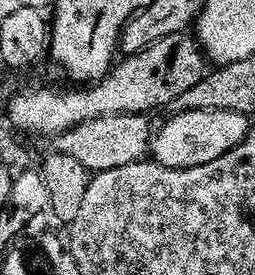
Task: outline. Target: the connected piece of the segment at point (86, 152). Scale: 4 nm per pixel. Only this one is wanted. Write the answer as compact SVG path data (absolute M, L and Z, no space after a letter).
M113 114L93 119L61 134L57 138L57 149L65 155L73 155L73 159L77 159L77 163L81 163L81 167L85 167L91 175L113 171L117 167L129 167L148 156L153 136L150 120L150 116L141 114Z

